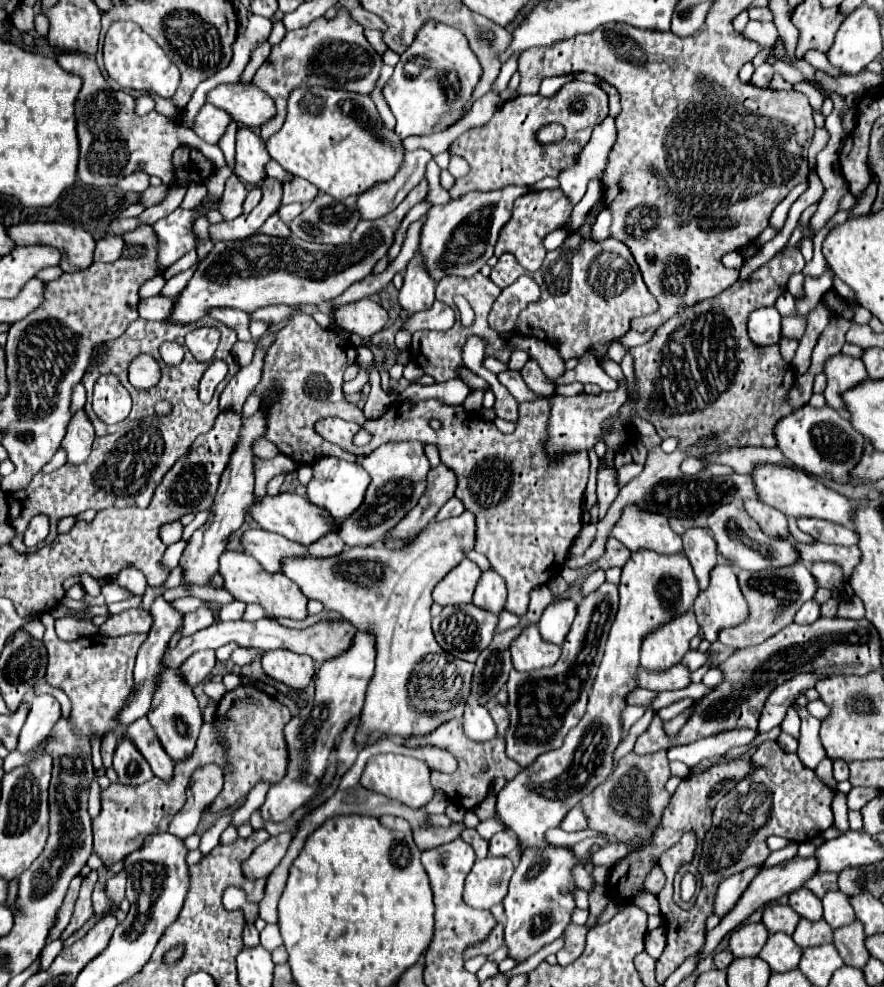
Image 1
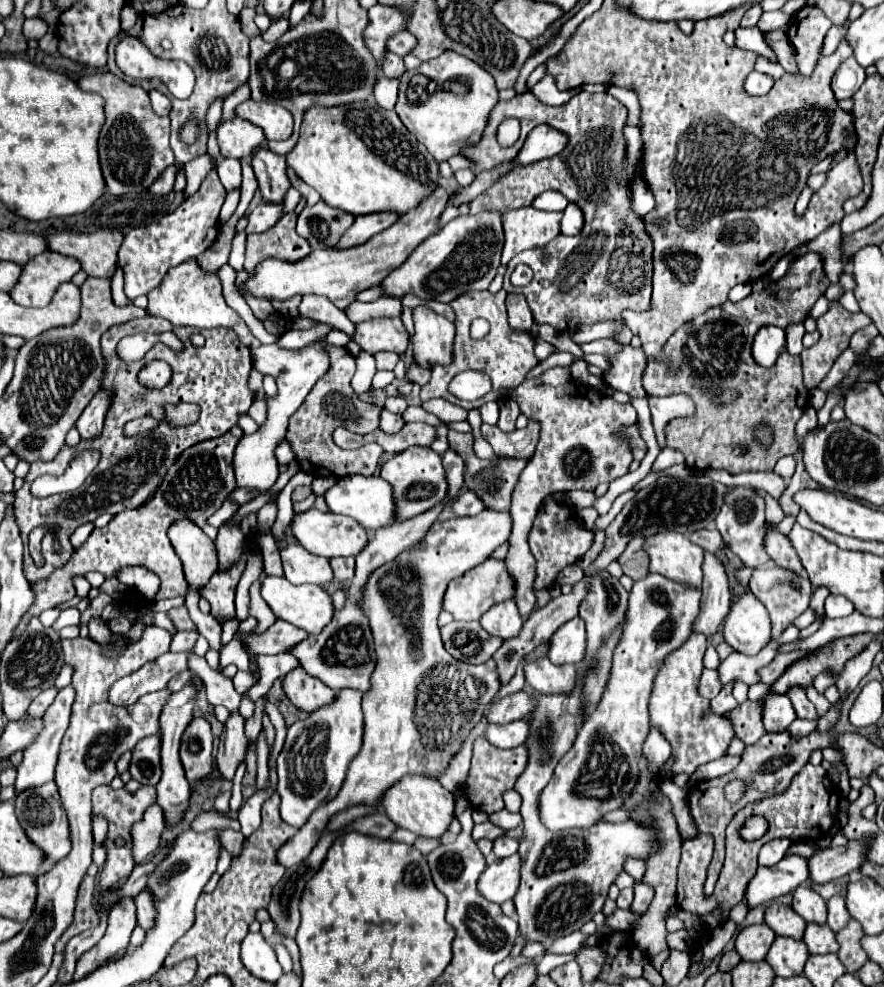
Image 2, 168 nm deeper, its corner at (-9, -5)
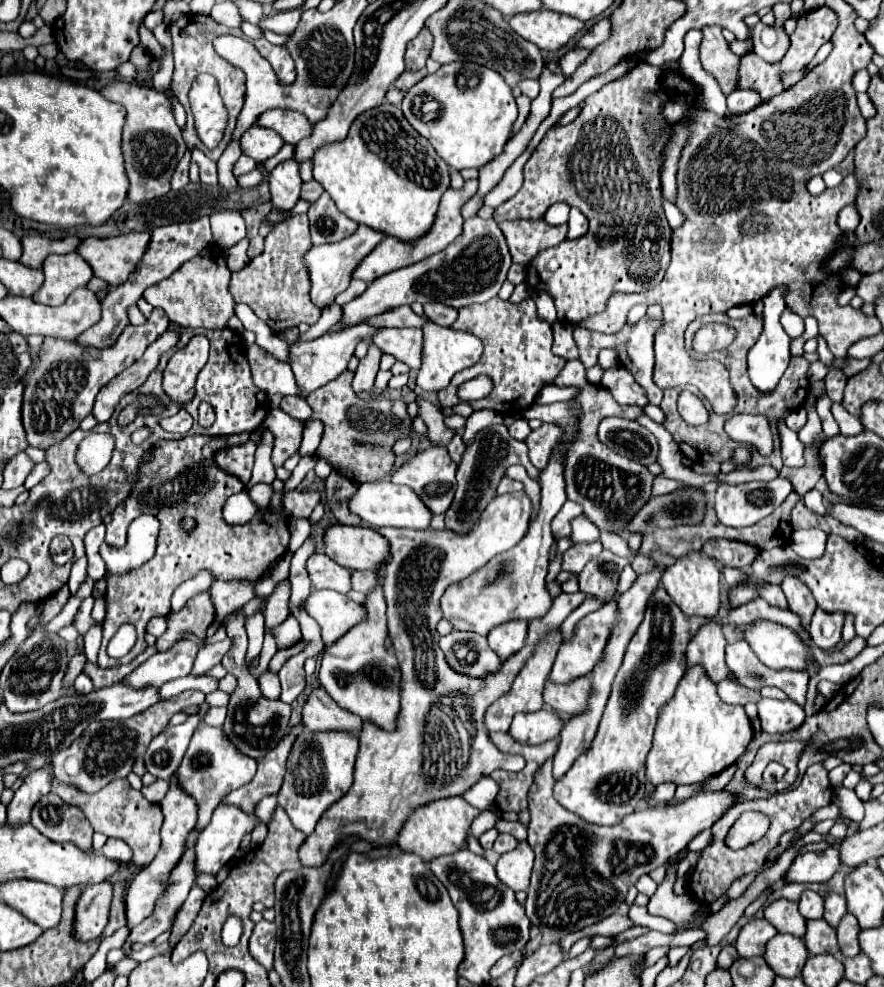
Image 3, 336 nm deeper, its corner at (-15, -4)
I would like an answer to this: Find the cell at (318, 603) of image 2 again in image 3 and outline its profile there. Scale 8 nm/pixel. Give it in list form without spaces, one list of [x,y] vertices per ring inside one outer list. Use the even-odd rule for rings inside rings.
[[[314,590],[306,600],[308,614],[322,630],[324,646],[334,644],[350,628],[366,620],[366,608],[332,590]]]

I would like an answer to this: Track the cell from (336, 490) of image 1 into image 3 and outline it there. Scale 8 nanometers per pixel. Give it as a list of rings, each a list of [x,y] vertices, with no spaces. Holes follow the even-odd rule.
[[[372,482],[358,486],[356,496],[350,500],[350,510],[358,514],[370,526],[394,526],[394,528],[416,528],[426,530],[430,528],[430,512],[428,506],[412,492],[408,486],[398,486],[392,482]]]

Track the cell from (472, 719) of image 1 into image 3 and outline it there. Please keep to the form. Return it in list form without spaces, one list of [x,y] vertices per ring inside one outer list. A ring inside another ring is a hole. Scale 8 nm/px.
[[[538,710],[532,714],[516,714],[508,734],[524,744],[542,744],[552,738],[558,738],[564,724],[566,720],[562,720],[558,712]]]

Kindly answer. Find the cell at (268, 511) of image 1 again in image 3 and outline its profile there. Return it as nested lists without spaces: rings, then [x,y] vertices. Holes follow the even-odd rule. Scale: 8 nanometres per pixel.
[[[344,524],[330,526],[324,536],[324,546],[326,546],[326,554],[348,570],[378,572],[378,568],[390,558],[390,542],[382,534],[366,526],[344,526]]]

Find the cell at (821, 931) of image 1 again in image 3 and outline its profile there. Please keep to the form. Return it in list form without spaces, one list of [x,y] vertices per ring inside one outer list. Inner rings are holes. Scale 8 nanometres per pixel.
[[[808,920],[804,944],[808,952],[814,954],[838,954],[838,940],[836,930],[826,920]]]

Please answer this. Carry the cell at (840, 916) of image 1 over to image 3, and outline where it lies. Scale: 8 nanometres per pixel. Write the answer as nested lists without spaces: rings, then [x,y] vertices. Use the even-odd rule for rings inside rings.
[[[828,892],[824,896],[824,920],[830,926],[836,926],[842,920],[844,914],[846,914],[846,900],[844,900],[844,896]]]

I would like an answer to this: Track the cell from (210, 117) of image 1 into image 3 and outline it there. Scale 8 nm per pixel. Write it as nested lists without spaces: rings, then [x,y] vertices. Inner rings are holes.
[[[256,124],[242,134],[242,152],[252,160],[256,160],[258,164],[272,158],[282,146],[284,140],[276,132]]]

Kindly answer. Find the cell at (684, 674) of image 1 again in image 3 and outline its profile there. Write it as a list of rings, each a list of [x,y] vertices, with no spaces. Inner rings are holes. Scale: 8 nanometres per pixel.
[[[724,680],[718,684],[718,694],[722,698],[722,702],[726,704],[732,704],[732,706],[744,706],[748,702],[752,704],[758,704],[760,702],[760,692],[758,690],[748,690],[732,680]]]

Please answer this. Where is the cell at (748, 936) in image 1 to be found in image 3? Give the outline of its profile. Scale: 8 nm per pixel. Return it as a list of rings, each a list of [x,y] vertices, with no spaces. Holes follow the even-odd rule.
[[[752,918],[738,934],[736,938],[736,950],[742,958],[752,958],[752,956],[762,956],[764,954],[764,948],[766,948],[766,942],[770,938],[776,936],[776,928],[766,922],[766,920],[756,920]]]

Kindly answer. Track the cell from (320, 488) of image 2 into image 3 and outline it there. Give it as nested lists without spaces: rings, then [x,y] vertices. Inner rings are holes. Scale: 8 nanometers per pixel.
[[[332,472],[326,478],[326,496],[328,496],[328,508],[332,510],[332,514],[336,516],[338,522],[344,524],[362,524],[362,520],[350,512],[348,508],[348,500],[356,494],[356,484],[352,480],[348,480],[346,476],[342,476],[340,472]]]

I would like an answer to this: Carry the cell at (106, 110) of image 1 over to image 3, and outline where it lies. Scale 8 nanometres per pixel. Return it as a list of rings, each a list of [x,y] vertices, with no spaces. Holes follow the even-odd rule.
[[[114,82],[100,92],[106,100],[118,102],[126,108],[128,120],[124,126],[122,148],[126,160],[126,172],[130,178],[128,200],[148,202],[170,192],[170,178],[180,162],[180,156],[186,152],[186,142],[182,130],[178,128],[172,112],[172,104],[162,92],[142,88],[136,82]]]

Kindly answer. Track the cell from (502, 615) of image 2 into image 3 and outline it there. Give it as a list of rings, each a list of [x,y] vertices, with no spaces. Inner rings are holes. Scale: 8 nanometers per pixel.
[[[514,620],[508,624],[500,624],[500,628],[494,628],[488,634],[488,644],[498,654],[500,662],[506,662],[512,654],[524,648],[526,634],[528,634],[528,624],[524,624],[524,620]]]

